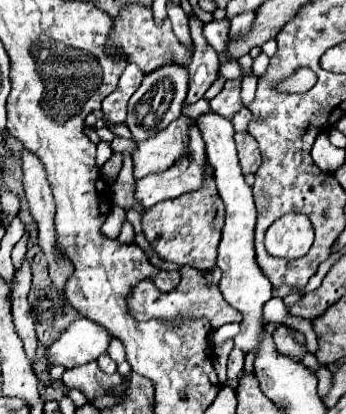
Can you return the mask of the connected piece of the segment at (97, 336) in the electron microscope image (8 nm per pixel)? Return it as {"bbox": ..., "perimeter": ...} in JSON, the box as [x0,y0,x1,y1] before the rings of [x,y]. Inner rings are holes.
{"bbox":[45,318,113,368],"perimeter":[[[77,318],[59,340],[47,348],[45,360],[49,364],[55,362],[65,368],[75,368],[107,354],[111,340],[113,336],[101,324],[95,324],[89,318]]]}

